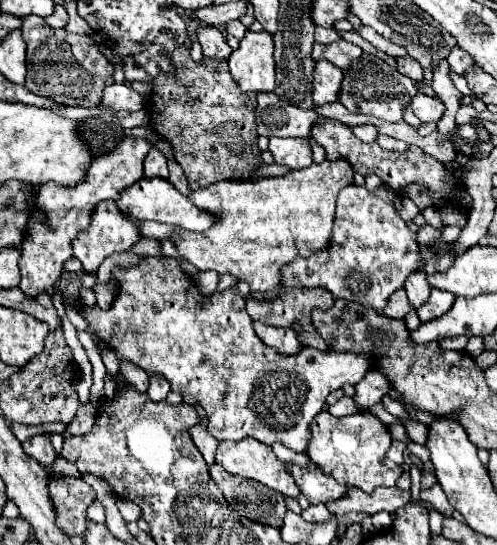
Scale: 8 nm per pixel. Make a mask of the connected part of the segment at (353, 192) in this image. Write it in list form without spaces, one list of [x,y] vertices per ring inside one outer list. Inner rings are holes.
[[[347,185],[337,197],[335,223],[329,247],[313,253],[309,259],[297,257],[293,265],[281,269],[281,293],[297,287],[321,287],[337,299],[355,301],[367,309],[383,311],[387,299],[403,287],[409,273],[419,271],[419,243],[395,209],[395,193],[389,185],[369,191],[365,185]]]

